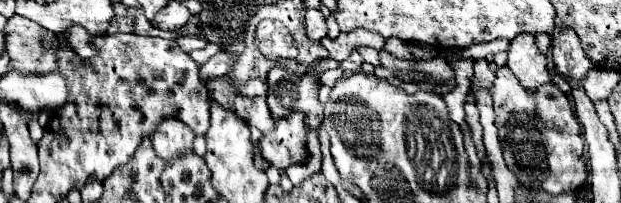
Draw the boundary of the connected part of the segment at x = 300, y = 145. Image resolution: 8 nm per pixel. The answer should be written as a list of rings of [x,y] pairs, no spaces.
[[[291,113],[287,119],[279,119],[275,129],[261,141],[263,157],[275,165],[275,169],[287,169],[291,165],[307,163],[307,131],[305,115]]]

